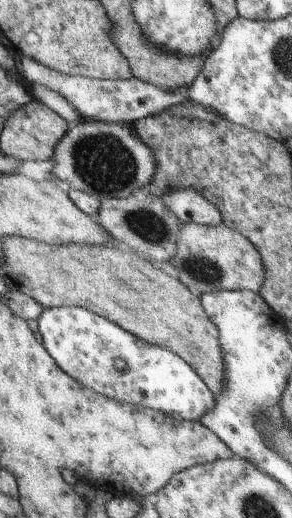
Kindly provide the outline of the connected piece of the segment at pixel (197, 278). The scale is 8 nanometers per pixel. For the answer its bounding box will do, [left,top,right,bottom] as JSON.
[169,223,266,293]

